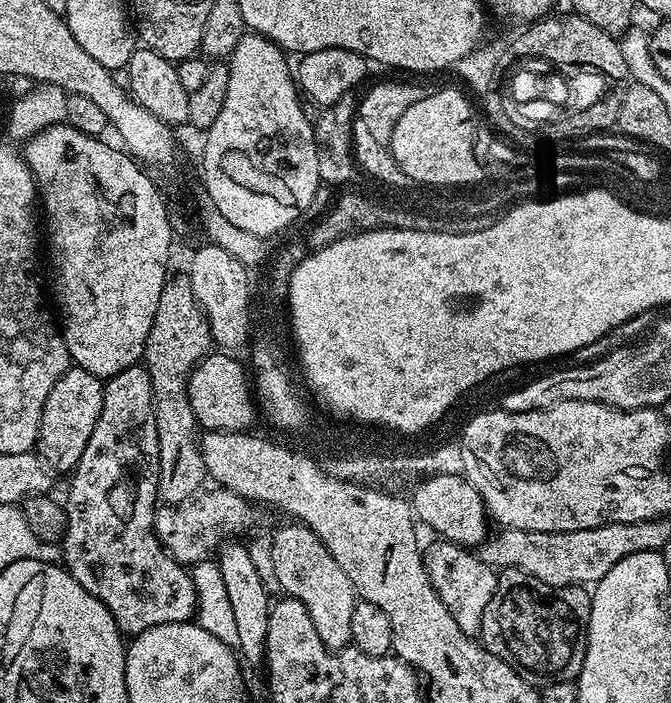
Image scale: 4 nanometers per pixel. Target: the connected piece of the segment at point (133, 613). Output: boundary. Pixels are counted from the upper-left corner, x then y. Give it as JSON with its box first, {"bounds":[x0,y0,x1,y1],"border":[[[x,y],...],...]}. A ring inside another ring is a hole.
{"bounds":[62,363,196,637],"border":[[[143,363],[107,377],[94,434],[90,434],[90,442],[86,442],[70,479],[62,564],[74,582],[94,594],[110,610],[121,633],[129,637],[154,626],[191,621],[196,614],[191,571],[162,547],[154,527],[160,451],[150,374]]]}

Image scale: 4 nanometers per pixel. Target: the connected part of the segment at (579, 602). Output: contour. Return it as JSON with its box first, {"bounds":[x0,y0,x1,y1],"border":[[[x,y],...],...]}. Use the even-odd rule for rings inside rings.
{"bounds":[478,568,592,686],"border":[[[520,568],[503,569],[497,575],[496,584],[532,584],[532,588],[524,588],[524,592],[516,596],[516,604],[528,604],[524,612],[516,612],[516,624],[504,624],[504,620],[500,620],[500,616],[504,616],[504,604],[512,604],[512,600],[508,600],[508,596],[504,596],[504,600],[490,598],[482,614],[482,626],[478,633],[478,639],[484,648],[490,650],[490,654],[502,658],[502,662],[506,662],[506,666],[513,668],[527,684],[543,686],[554,682],[575,681],[582,670],[582,662],[586,658],[588,623],[592,609],[591,591],[584,586],[555,588],[526,574]]]}

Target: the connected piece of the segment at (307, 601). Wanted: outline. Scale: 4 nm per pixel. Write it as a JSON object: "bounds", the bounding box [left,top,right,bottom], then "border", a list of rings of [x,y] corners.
{"bounds":[271,522,358,650],"border":[[[288,522],[285,528],[271,533],[274,574],[278,574],[281,589],[287,595],[300,600],[318,630],[318,638],[331,650],[347,648],[352,644],[350,624],[354,619],[354,606],[358,597],[350,578],[342,571],[342,566],[334,562],[334,554],[303,522]]]}

